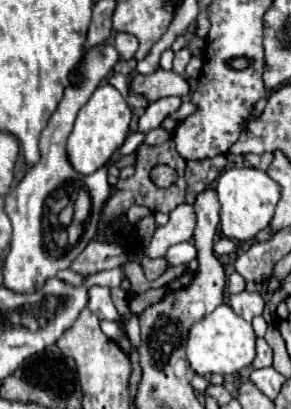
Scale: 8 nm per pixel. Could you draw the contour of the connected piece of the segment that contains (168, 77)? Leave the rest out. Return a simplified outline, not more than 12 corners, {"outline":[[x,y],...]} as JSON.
{"outline":[[158,67],[150,75],[138,75],[132,91],[148,101],[190,93],[190,85],[174,71]]}

